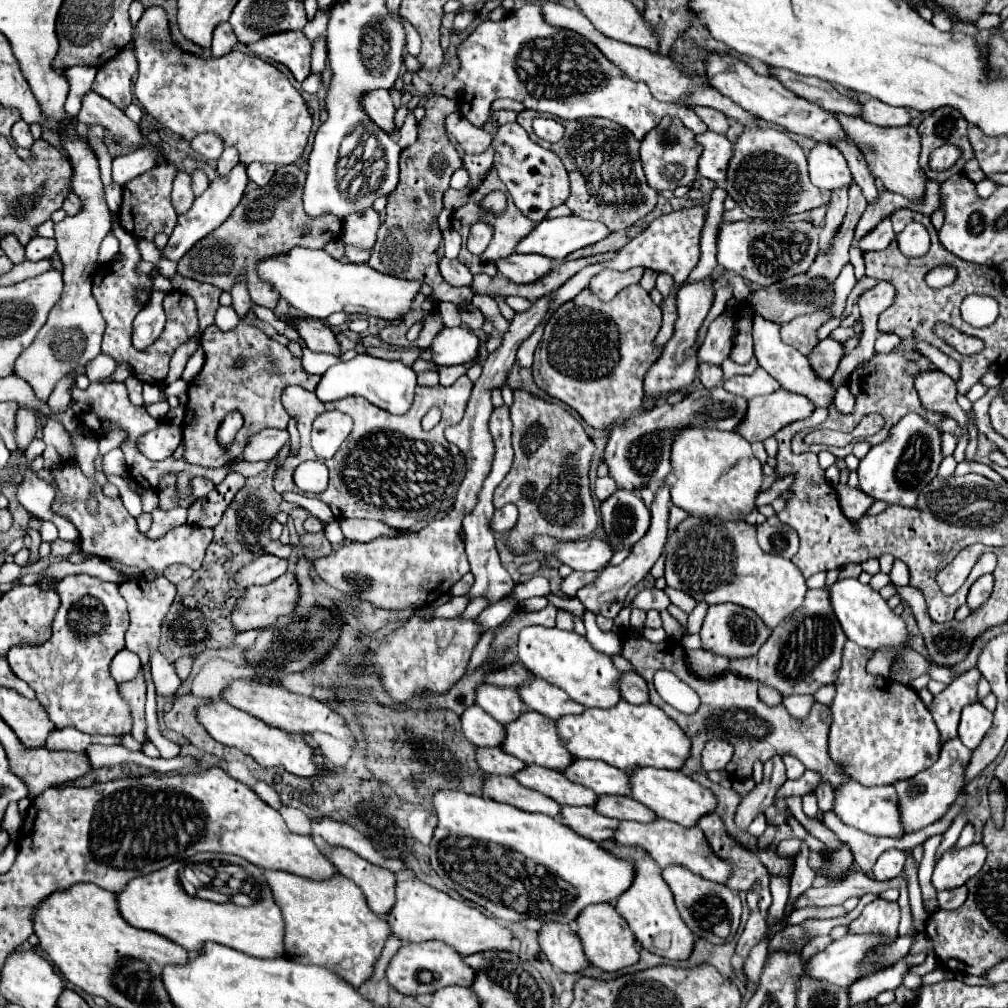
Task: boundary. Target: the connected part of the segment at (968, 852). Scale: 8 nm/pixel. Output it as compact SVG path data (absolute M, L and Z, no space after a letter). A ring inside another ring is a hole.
M974 843L964 849L948 849L938 865L934 867L932 885L936 891L942 889L954 889L964 885L970 877L974 877L986 859L986 849L980 843Z

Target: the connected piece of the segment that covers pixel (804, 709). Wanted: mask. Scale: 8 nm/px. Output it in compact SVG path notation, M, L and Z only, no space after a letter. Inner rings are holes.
M782 695L782 703L792 713L792 717L802 719L808 715L808 709L812 707L814 697L812 695Z

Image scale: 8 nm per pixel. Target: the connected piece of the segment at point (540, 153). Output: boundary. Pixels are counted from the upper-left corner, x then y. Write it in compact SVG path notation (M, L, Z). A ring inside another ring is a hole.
M518 123L500 125L494 133L494 145L496 145L494 165L500 173L500 179L504 181L508 193L512 195L514 205L528 219L538 223L538 221L546 219L546 215L552 207L566 203L566 199L570 195L570 183L568 183L568 173L566 173L562 161L552 151L534 143Z

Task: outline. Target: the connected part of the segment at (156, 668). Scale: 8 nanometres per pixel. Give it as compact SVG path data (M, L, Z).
M158 651L150 653L150 669L154 675L154 685L158 696L171 697L176 694L182 681L178 679L174 665Z

